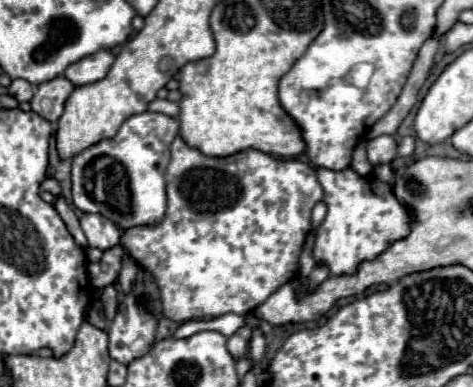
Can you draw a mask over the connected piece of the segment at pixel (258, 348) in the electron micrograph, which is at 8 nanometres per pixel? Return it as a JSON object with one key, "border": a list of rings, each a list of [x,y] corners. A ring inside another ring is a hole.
{"border":[[[256,328],[256,330],[254,330],[254,336],[252,336],[252,354],[250,354],[250,358],[254,358],[254,360],[262,360],[264,350],[266,350],[264,334]]]}

